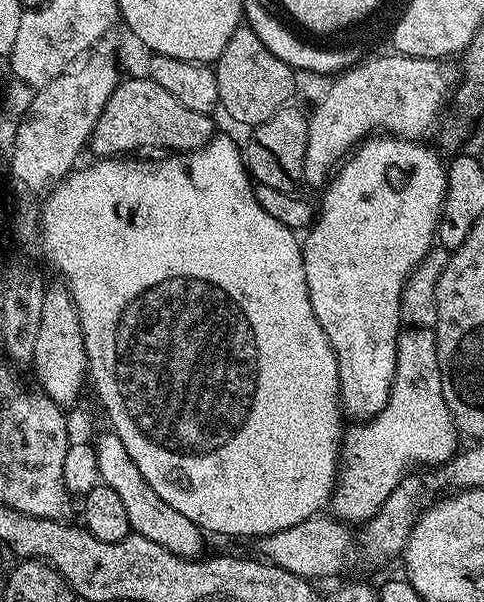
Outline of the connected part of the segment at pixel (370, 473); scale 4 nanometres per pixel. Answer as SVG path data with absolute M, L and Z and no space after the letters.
M406 326L397 336L397 364L387 405L370 419L344 432L337 468L337 483L331 500L332 518L361 525L391 497L391 493L416 463L440 465L459 450L459 432L453 424L447 401L443 401L443 381L437 360L437 337L428 327Z

